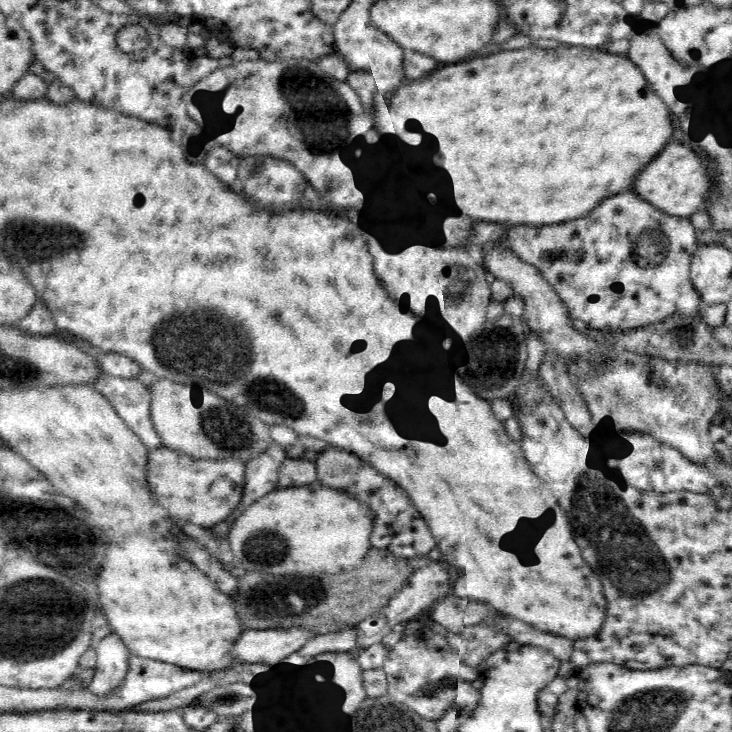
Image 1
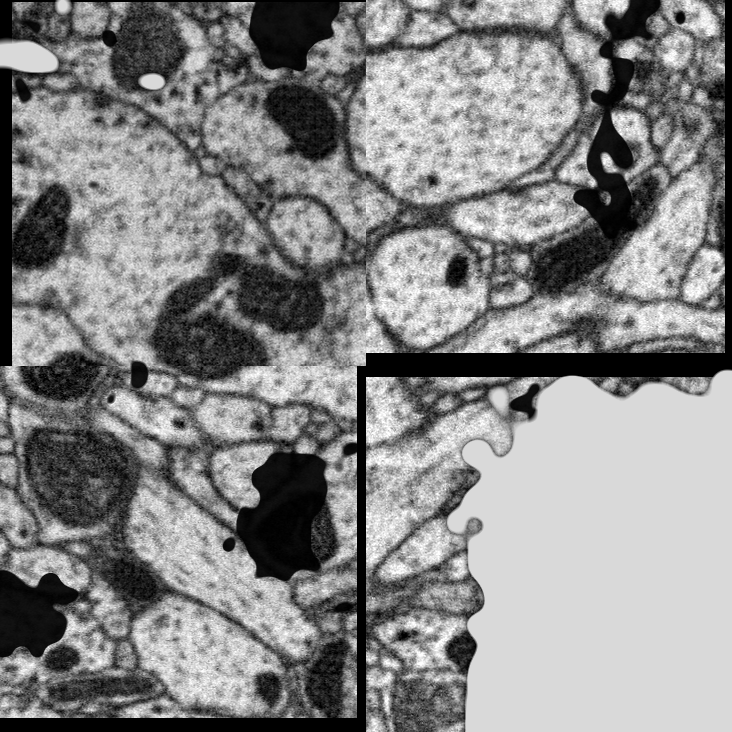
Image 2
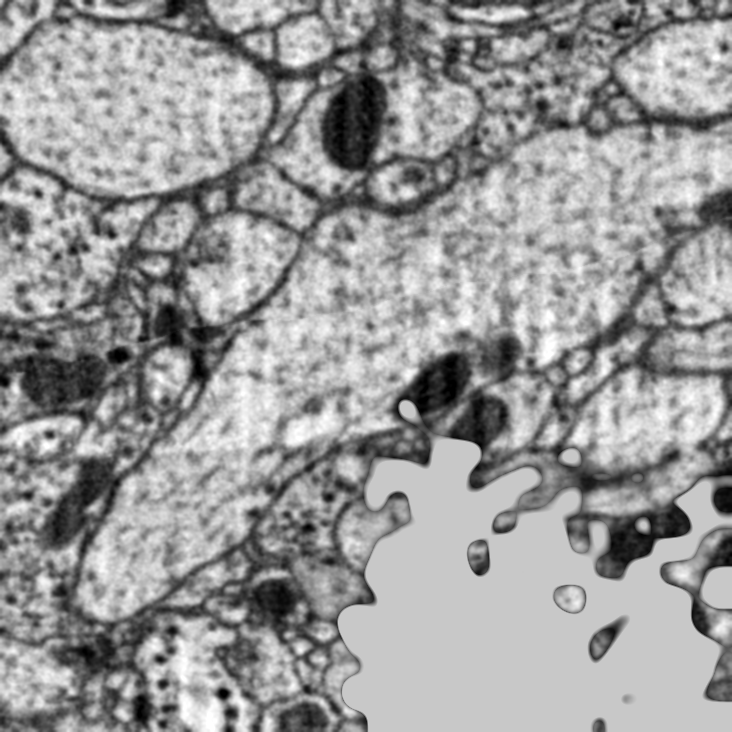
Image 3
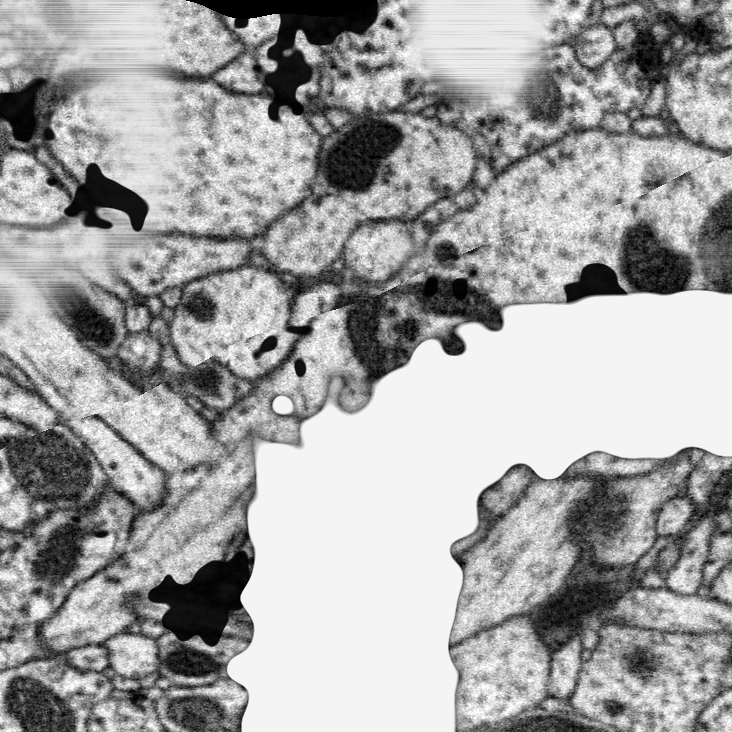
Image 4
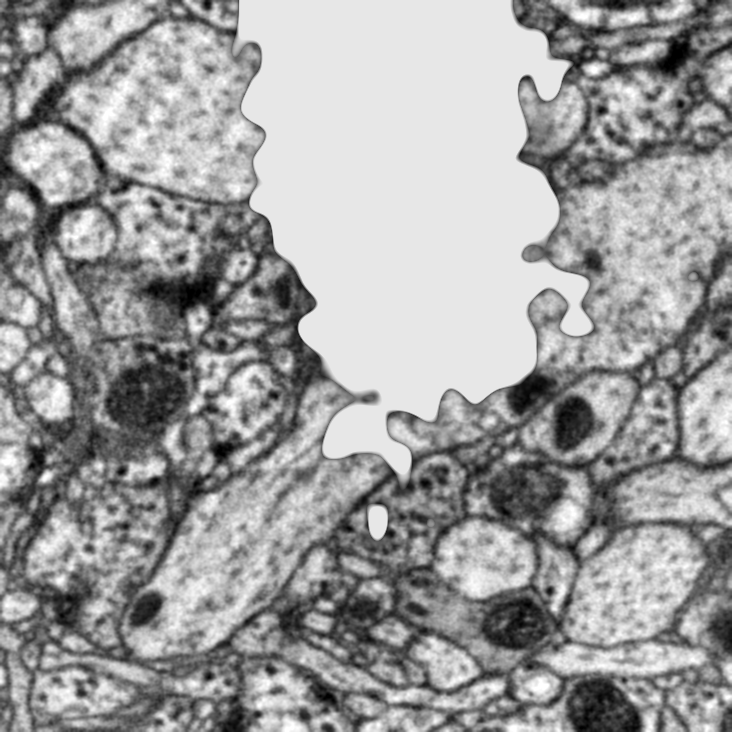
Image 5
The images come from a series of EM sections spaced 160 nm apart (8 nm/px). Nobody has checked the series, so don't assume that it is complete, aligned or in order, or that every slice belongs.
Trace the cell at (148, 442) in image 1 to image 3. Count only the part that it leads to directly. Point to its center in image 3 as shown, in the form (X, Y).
(627, 346)

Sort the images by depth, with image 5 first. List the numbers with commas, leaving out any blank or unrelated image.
5, 3, 1, 4, 2

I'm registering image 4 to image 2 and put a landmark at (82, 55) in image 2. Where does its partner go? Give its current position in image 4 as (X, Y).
(595, 92)

